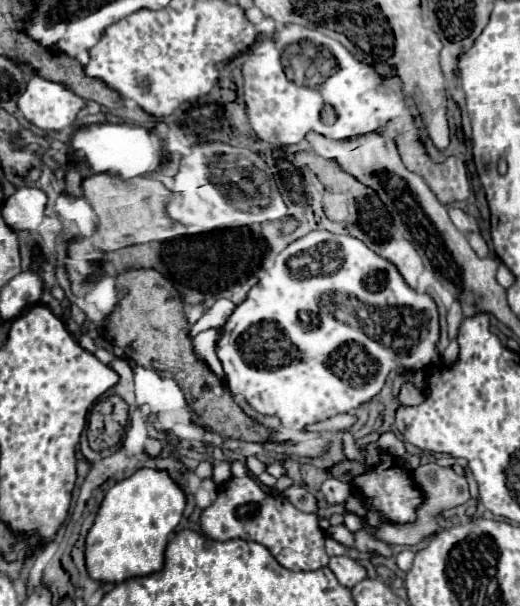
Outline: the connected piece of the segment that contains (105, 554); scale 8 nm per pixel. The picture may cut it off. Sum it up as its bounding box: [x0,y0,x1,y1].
[85,468,185,582]

